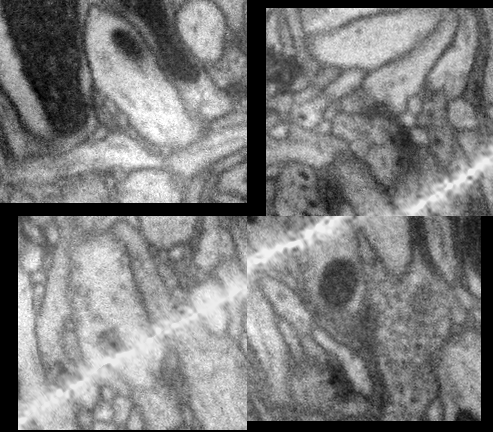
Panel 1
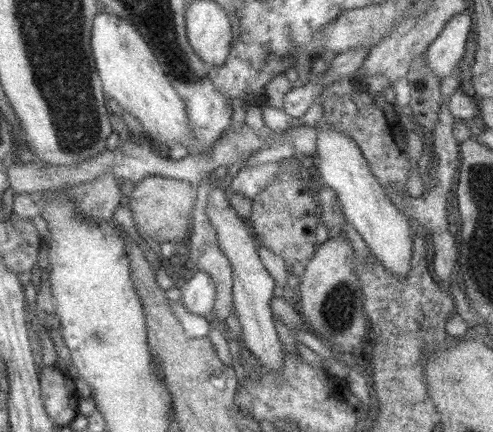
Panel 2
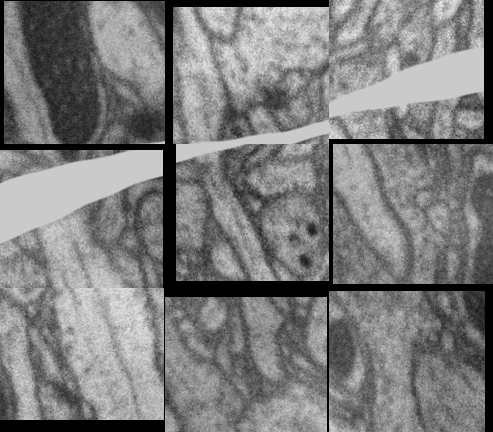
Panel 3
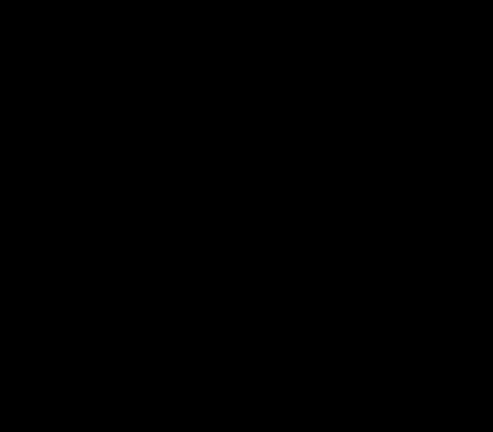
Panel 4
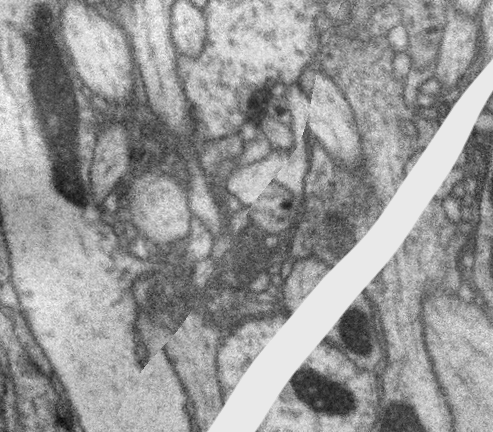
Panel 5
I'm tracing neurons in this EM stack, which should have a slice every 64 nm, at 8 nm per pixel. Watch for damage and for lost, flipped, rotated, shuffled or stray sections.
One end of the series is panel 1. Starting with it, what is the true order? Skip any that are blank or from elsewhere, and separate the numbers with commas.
1, 2, 3, 5

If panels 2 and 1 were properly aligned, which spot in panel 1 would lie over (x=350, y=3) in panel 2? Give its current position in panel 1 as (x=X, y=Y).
(x=361, y=16)

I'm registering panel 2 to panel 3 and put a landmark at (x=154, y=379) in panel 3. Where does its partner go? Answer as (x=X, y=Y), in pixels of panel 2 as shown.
(x=151, y=372)

